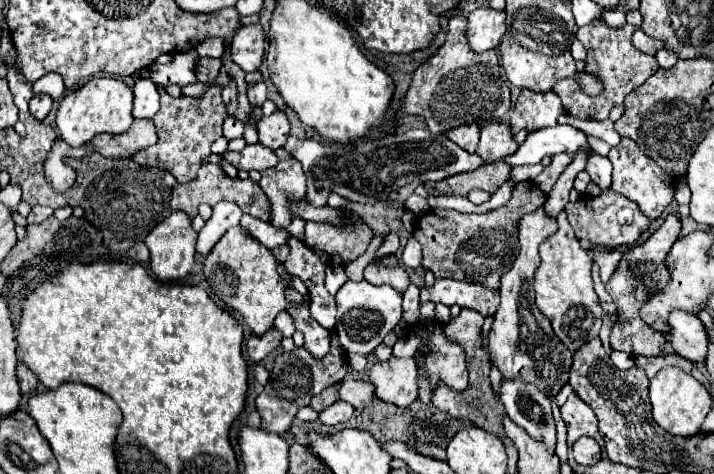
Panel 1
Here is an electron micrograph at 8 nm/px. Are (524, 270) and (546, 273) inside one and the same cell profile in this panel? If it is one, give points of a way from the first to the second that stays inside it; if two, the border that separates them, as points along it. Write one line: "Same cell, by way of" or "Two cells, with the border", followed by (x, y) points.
Two cells, with the border (556, 220), (556, 233), (550, 235), (539, 246), (541, 261), (538, 269), (536, 269), (536, 273), (534, 273), (536, 305), (548, 317), (552, 328)

